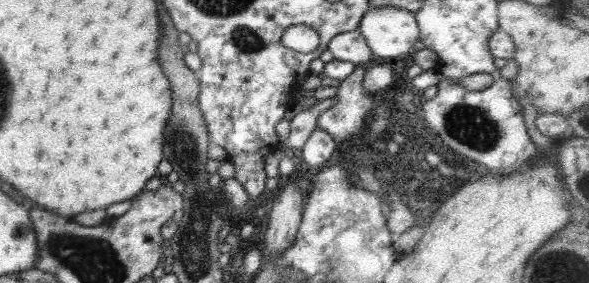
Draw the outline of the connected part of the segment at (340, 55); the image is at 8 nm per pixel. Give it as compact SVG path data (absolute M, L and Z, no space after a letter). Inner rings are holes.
M361 30L348 31L335 36L328 45L333 59L351 62L356 67L367 66L369 62L375 64L376 59Z

